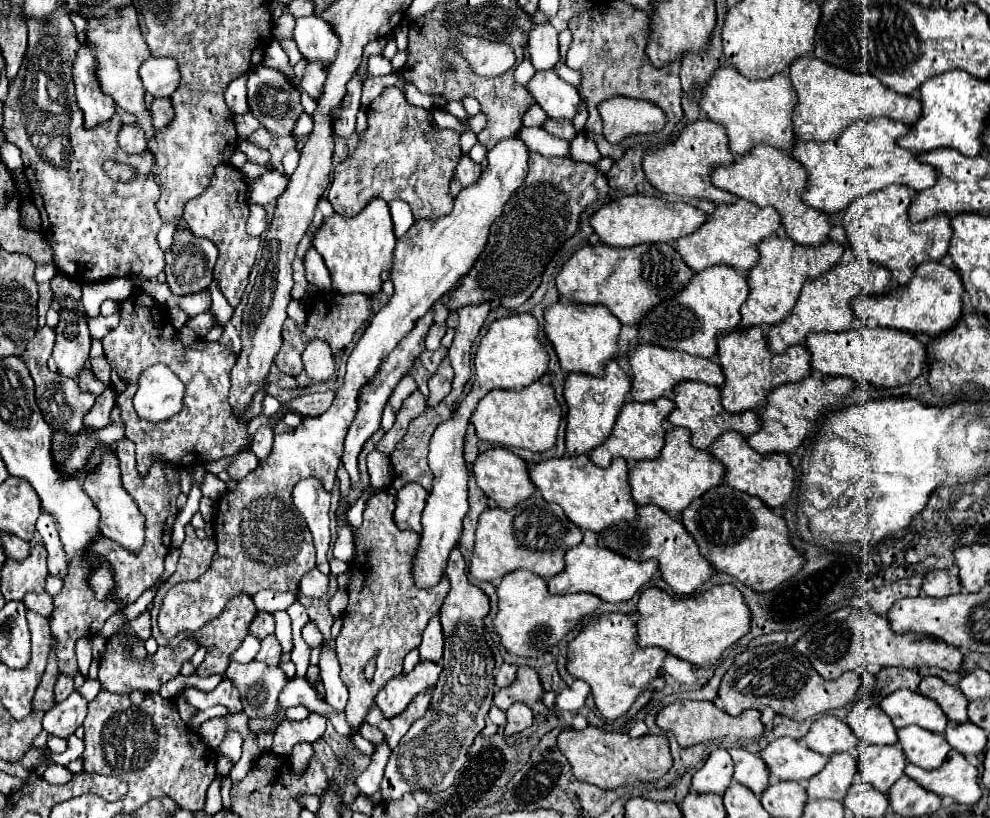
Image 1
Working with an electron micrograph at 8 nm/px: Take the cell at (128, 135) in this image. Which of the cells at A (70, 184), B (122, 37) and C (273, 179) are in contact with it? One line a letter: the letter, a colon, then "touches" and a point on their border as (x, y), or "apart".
A: touches (119, 145)
B: touches (142, 129)
C: apart

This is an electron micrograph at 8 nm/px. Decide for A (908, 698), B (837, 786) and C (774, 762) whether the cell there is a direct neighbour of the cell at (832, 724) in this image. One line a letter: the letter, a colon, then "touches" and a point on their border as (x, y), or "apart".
A: apart
B: touches (840, 752)
C: touches (813, 749)

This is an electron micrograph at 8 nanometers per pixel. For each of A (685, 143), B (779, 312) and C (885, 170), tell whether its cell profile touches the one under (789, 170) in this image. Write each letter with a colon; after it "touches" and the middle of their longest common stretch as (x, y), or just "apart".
A: touches (718, 186)
B: touches (806, 244)
C: touches (805, 187)

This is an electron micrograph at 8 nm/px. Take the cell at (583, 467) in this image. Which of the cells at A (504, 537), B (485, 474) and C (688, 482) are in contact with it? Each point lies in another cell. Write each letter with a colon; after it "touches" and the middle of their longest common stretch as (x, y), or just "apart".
A: touches (561, 508)
B: touches (531, 480)
C: touches (629, 487)

